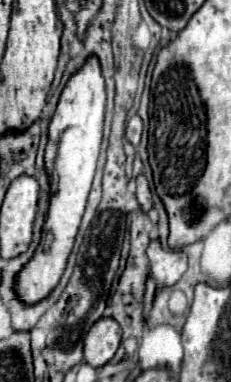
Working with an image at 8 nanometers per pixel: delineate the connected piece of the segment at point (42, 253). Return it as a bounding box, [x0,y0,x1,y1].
[16,54,106,304]

